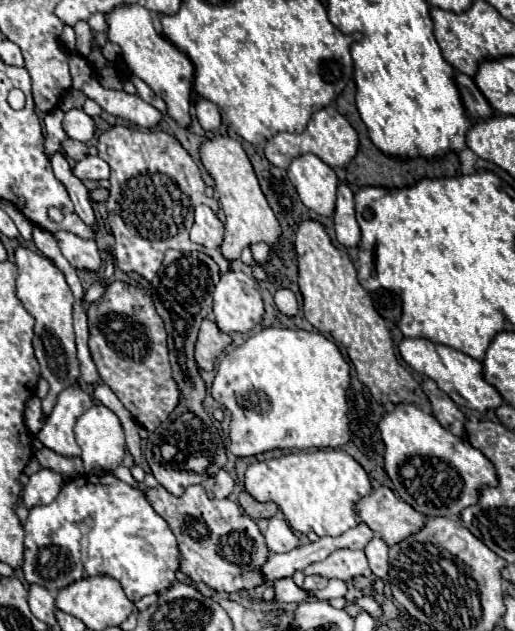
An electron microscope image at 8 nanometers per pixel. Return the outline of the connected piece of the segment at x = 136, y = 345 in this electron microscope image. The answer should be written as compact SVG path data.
M113 281L107 293L89 305L87 317L89 351L101 381L111 387L141 427L155 431L179 403L179 389L171 377L167 333L153 299L141 287Z

